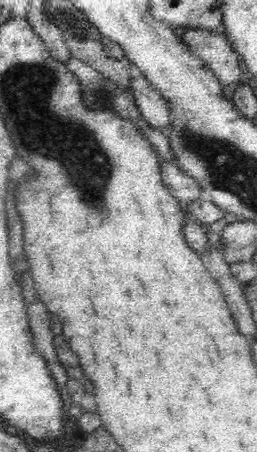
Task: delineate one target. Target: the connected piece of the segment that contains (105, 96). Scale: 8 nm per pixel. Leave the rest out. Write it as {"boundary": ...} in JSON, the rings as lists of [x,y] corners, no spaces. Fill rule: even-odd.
{"boundary":[[[71,56],[67,61],[68,72],[77,77],[82,87],[82,104],[86,109],[114,109],[114,98],[120,87],[86,62]]]}

